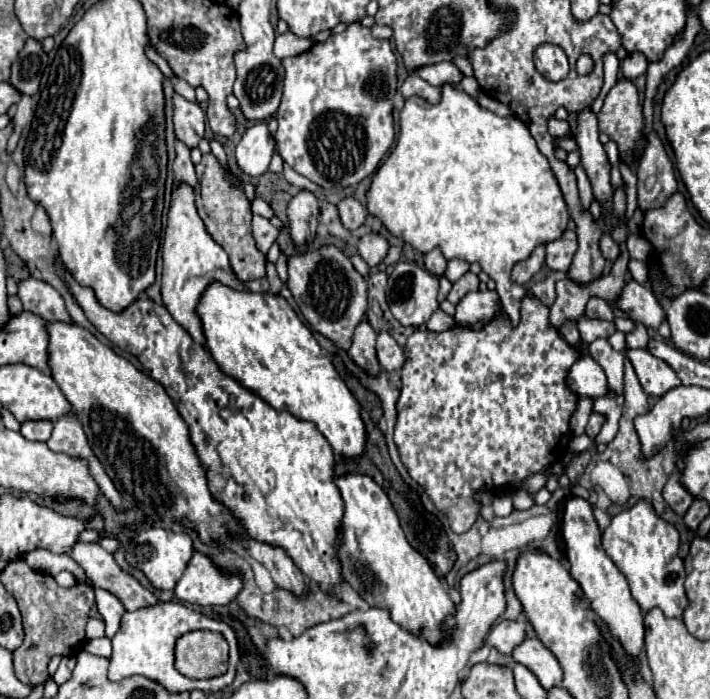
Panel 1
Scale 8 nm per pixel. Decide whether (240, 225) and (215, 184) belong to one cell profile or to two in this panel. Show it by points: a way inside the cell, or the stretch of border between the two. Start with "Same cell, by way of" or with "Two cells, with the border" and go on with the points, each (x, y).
Same cell, by way of (235, 201)

